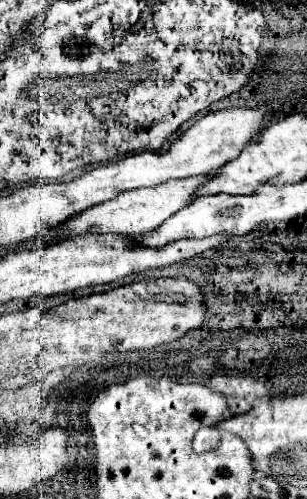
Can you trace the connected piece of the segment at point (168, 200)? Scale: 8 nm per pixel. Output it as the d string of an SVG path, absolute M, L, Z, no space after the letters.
M207 175L201 177L187 177L187 179L173 179L167 183L161 183L157 187L141 187L137 191L123 193L121 197L115 197L113 201L105 201L93 209L87 209L81 213L81 217L73 217L73 221L67 221L65 225L51 229L51 233L45 233L45 237L53 237L53 233L69 233L69 229L93 229L95 233L131 233L131 235L143 235L147 231L157 229L167 217L177 213L179 209L187 207L195 191L205 185Z

